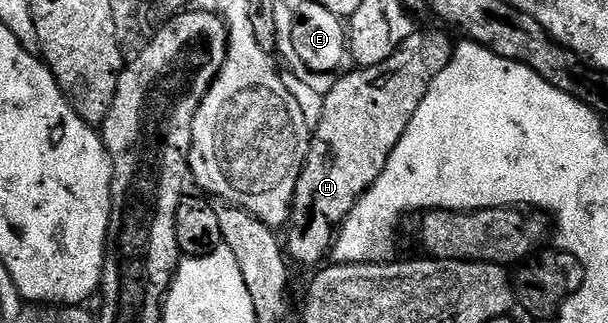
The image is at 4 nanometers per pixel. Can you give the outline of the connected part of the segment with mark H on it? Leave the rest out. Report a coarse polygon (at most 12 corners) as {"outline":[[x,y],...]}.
{"outline":[[414,30],[324,95],[283,247],[316,268],[453,56]]}

